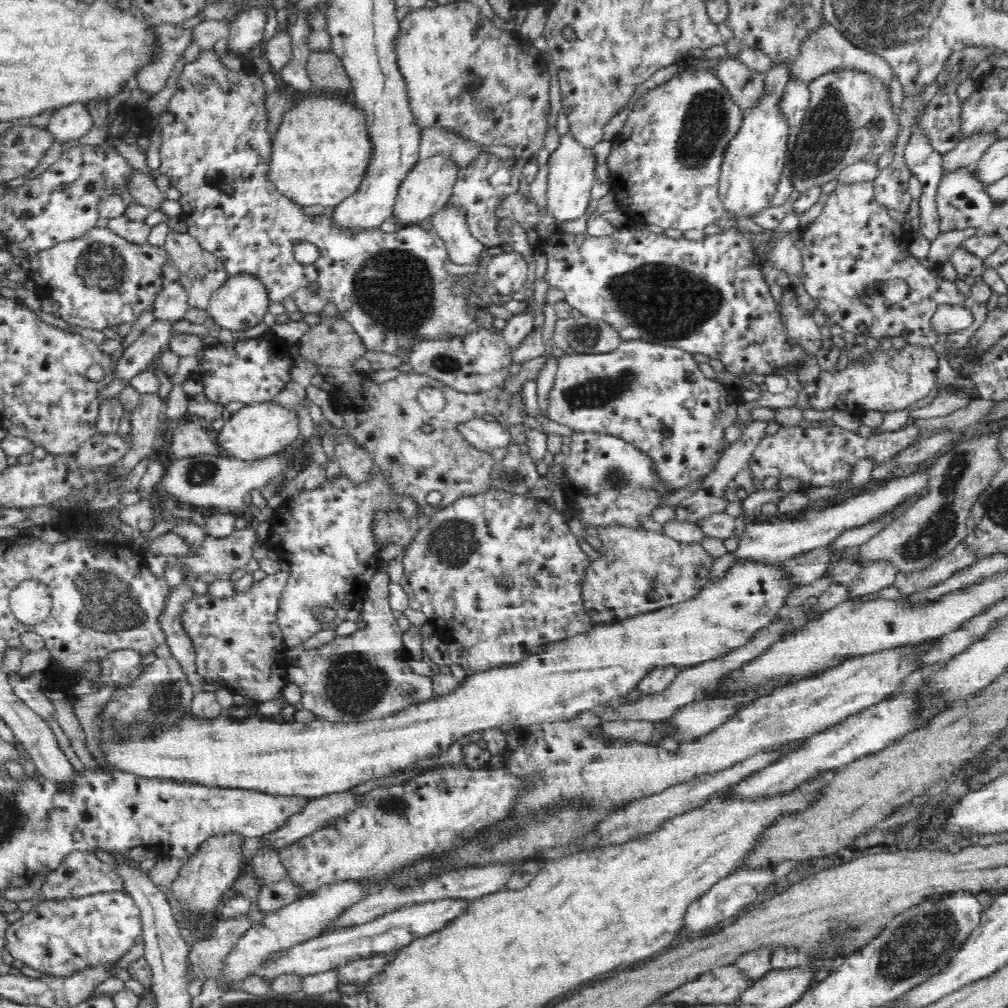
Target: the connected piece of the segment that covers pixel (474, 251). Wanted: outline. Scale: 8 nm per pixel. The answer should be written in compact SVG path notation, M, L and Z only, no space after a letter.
M449 202L432 218L432 226L446 245L452 267L478 265L484 246L472 237L464 208Z

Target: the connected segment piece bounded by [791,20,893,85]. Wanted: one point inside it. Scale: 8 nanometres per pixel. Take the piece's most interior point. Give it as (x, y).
(825, 48)

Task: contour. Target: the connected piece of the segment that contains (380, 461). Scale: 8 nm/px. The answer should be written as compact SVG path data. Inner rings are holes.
M321 310L318 313L320 322L316 326L309 326L306 334L300 338L297 344L300 358L304 358L306 362L314 364L316 370L320 372L320 376L324 378L324 382L330 384L332 388L340 390L340 392L329 392L329 396L334 398L332 406L348 406L348 408L334 408L346 420L344 428L336 428L332 422L321 421L318 424L318 428L316 428L316 432L318 432L318 436L330 436L336 445L340 442L342 436L351 439L354 444L357 444L358 448L361 448L371 456L373 466L370 467L369 475L372 476L372 479L378 477L390 485L389 490L393 500L402 499L402 496L407 496L410 500L413 500L413 503L417 506L417 511L411 517L402 515L398 509L394 511L394 509L388 507L376 509L371 518L371 524L373 524L371 534L373 534L373 539L377 546L381 547L386 542L390 542L401 544L406 548L410 544L414 533L422 525L425 525L433 514L442 510L446 505L452 504L461 496L484 492L490 488L489 472L495 461L490 453L472 446L462 434L461 429L458 428L458 424L465 424L468 420L476 418L480 419L485 412L498 416L500 413L510 410L513 403L513 394L504 387L494 387L486 392L477 393L458 392L453 388L446 387L437 380L416 374L413 368L409 372L400 373L395 378L382 384L376 384L368 375L356 368L356 360L364 358L365 355L368 355L368 352L362 338L354 331L350 321L340 316L341 313L339 312L339 317L336 318L336 316L324 316ZM424 386L432 386L432 388L438 388L442 392L445 400L442 411L427 412L420 405L418 391ZM422 426L432 426L432 432L424 432ZM430 492L441 493L442 499L438 504L432 505L428 503L426 496Z

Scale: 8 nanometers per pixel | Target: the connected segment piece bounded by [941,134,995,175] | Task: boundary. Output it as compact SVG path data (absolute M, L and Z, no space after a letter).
M974 134L969 139L961 140L952 150L942 155L941 174L950 174L960 168L973 170L977 160L994 142L993 134Z

